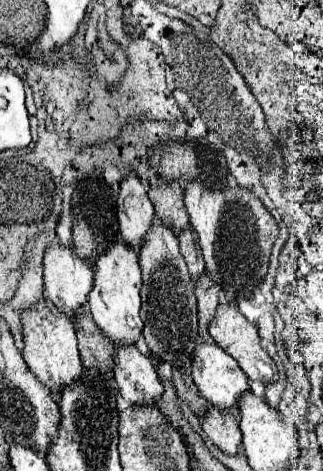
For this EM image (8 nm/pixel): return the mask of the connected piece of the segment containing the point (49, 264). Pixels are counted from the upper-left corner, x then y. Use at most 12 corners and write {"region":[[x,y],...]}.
{"region":[[72,248],[44,256],[44,294],[68,318],[86,308],[94,272]]}

